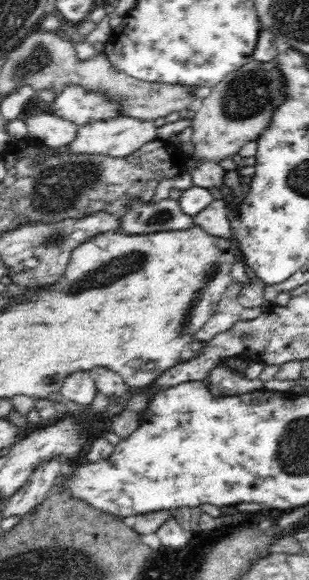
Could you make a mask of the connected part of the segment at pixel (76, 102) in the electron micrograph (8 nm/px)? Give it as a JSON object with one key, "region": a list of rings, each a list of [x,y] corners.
{"region":[[[76,85],[65,87],[53,103],[44,106],[58,117],[68,119],[78,126],[94,119],[107,119],[121,117],[119,106],[115,102],[109,102],[100,93],[83,91]]]}

